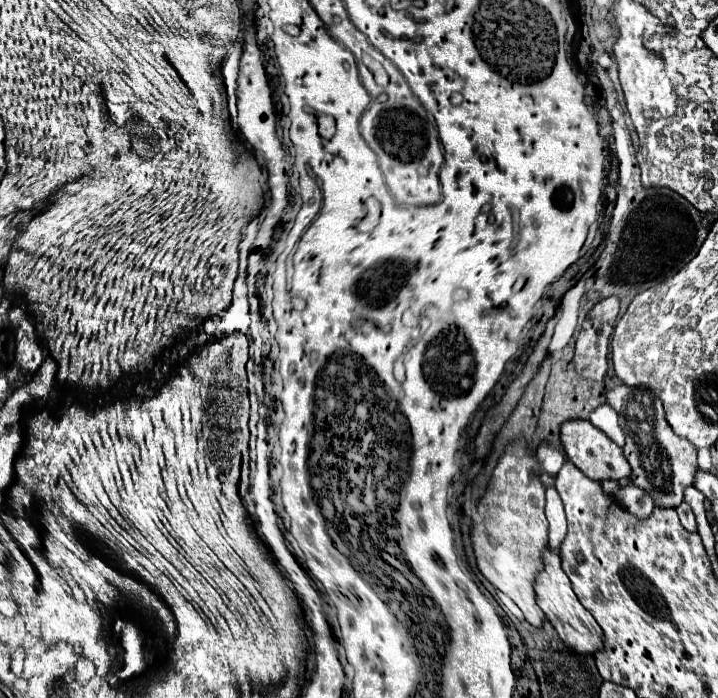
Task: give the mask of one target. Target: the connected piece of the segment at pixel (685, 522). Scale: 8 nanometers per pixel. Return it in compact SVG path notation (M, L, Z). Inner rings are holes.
M685 501L679 505L679 519L681 519L681 525L683 525L687 531L697 531L695 515L693 515L691 507L689 507Z

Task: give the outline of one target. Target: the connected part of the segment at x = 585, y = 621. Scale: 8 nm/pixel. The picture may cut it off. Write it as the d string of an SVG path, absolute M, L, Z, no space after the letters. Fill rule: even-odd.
M545 549L543 561L545 561L545 569L543 569L543 573L539 573L539 577L535 581L537 605L541 607L541 611L549 619L549 623L555 627L557 635L563 637L563 643L567 643L567 647L571 647L571 651L579 651L581 655L593 655L593 653L601 651L603 649L603 631L601 631L599 623L593 619L593 615L589 615L589 611L577 601L577 597L571 589L571 581L565 575L565 571L561 569L559 555L553 553L551 549Z

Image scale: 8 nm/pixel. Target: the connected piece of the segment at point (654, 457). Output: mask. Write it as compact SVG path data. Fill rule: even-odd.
M615 385L607 393L607 403L619 413L619 423L627 435L623 453L631 465L629 483L647 491L657 507L677 507L683 501L683 489L693 485L697 471L697 451L691 443L671 431L665 419L661 399L647 387Z

